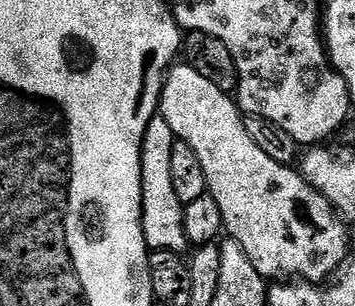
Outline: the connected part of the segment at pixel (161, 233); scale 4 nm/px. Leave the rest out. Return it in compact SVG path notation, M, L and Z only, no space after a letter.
M161 116L149 123L145 131L145 139L141 147L141 195L143 196L143 230L148 250L164 249L180 255L186 254L189 242L185 235L185 206L177 199L177 191L173 187L173 147L176 139L173 127L165 123Z

